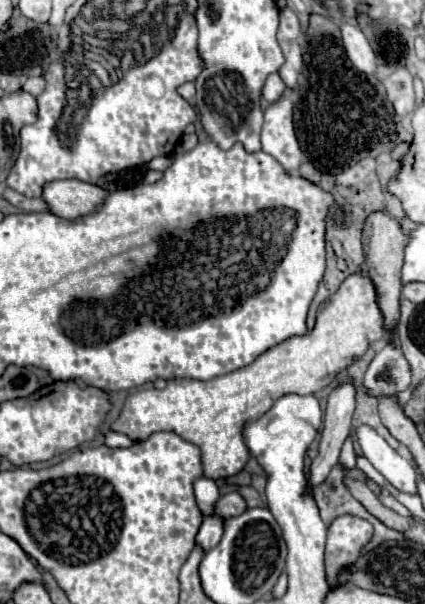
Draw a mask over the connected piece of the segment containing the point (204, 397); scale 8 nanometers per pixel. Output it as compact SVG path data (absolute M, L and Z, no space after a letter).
M360 271L352 273L342 281L340 289L320 305L312 331L282 341L262 353L254 363L228 375L210 381L172 379L162 391L140 389L126 397L118 421L112 423L112 431L124 433L134 441L146 439L156 431L174 431L200 447L206 477L220 479L236 475L250 459L242 435L248 421L260 419L282 395L312 395L328 387L338 373L346 371L374 341L384 337L386 329L378 305L378 291L370 277Z

